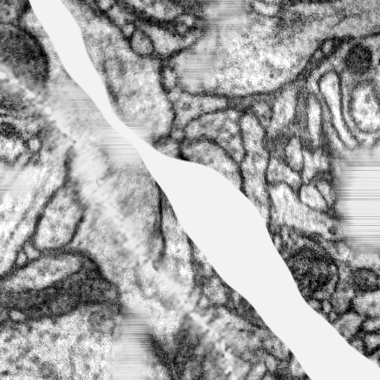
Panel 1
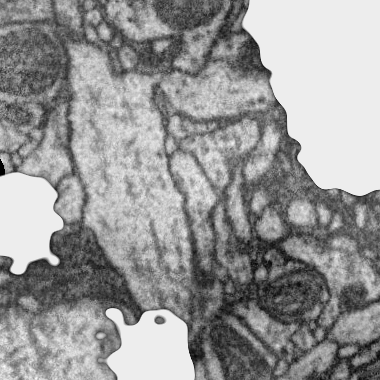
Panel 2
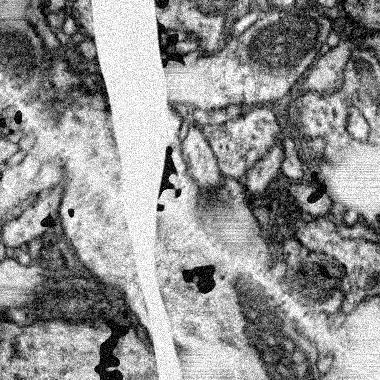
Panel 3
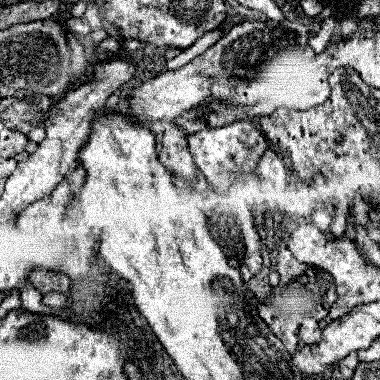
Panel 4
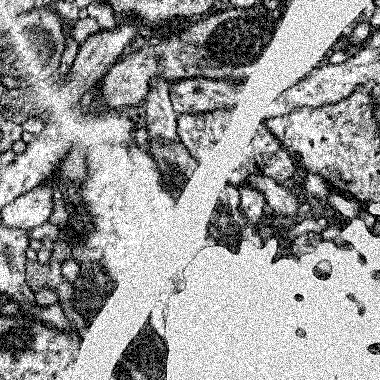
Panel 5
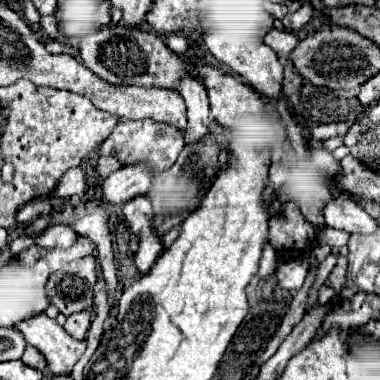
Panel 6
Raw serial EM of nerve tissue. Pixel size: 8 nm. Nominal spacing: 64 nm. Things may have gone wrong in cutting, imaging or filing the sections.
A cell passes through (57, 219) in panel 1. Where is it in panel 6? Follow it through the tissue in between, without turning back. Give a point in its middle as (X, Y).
(340, 213)

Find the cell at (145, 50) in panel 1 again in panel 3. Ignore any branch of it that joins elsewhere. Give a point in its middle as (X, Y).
(89, 49)

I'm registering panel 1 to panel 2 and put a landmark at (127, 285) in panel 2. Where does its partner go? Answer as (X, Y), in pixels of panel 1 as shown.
(119, 303)

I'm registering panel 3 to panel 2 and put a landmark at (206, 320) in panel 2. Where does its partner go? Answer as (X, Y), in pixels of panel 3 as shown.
(242, 320)

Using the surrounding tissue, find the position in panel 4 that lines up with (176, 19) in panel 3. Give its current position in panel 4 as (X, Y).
(144, 32)

